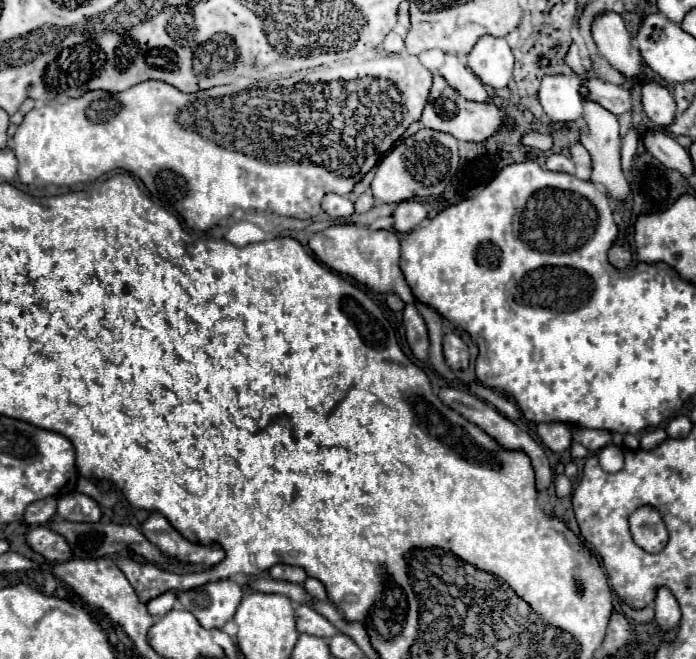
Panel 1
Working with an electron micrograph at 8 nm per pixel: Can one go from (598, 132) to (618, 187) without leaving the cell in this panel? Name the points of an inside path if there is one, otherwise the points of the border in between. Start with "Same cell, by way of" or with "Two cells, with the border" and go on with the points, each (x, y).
Same cell, by way of (607, 154)

